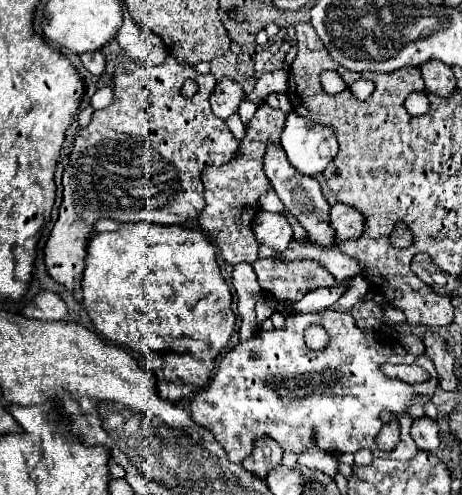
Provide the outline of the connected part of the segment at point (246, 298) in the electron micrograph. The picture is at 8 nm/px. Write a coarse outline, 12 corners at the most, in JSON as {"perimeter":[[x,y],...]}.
{"perimeter":[[253,264],[233,268],[237,310],[241,316],[239,342],[259,330],[255,302],[261,288]]}

